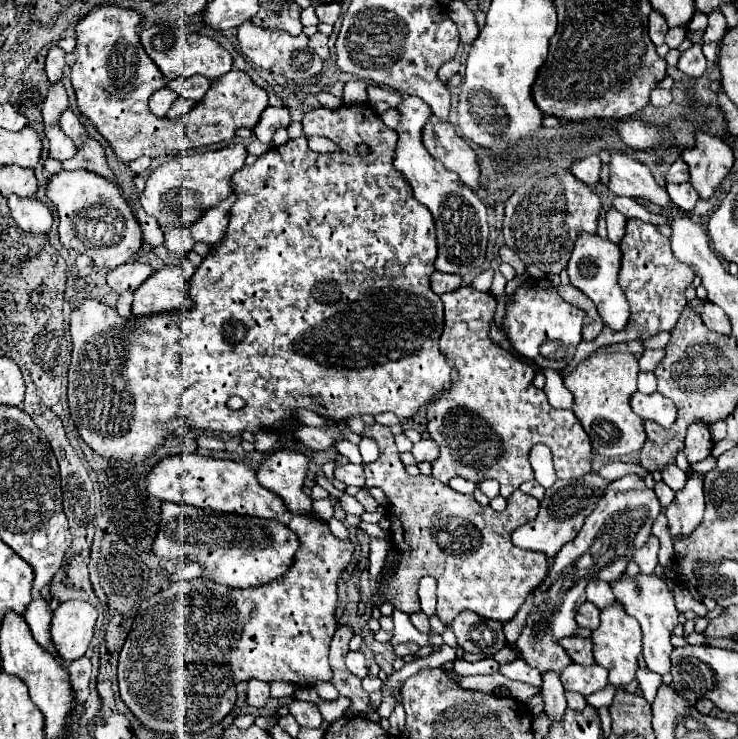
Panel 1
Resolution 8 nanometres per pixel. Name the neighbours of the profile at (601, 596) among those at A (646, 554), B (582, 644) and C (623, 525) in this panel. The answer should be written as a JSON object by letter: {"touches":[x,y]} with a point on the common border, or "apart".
{"A":"apart","B":"apart","C":{"touches":[592,580]}}

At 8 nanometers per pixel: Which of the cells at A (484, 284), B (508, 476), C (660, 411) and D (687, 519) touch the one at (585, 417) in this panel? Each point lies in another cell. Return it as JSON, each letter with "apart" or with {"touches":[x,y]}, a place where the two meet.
{"A":"apart","B":{"touches":[583,430]},"C":{"touches":[633,410]},"D":"apart"}

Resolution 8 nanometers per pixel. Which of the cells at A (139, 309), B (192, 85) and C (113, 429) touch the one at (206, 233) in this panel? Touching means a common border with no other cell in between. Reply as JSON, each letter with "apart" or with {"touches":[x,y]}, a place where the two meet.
{"A":"apart","B":"apart","C":{"touches":[228,222]}}

